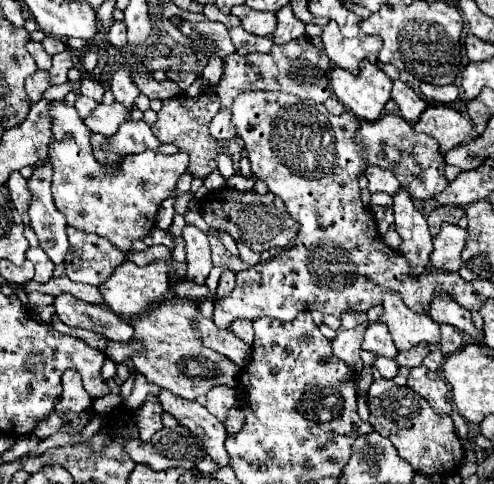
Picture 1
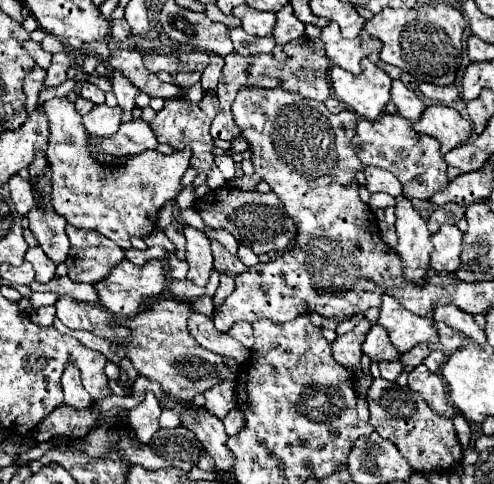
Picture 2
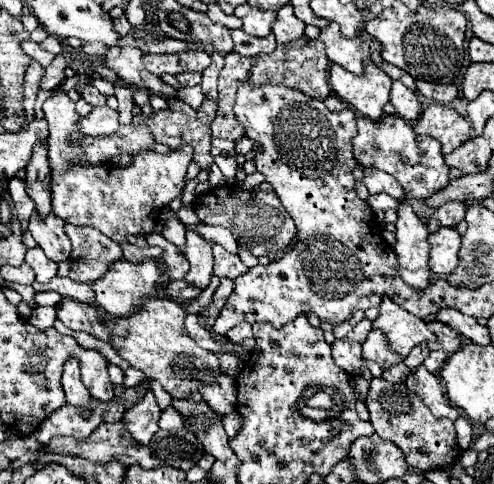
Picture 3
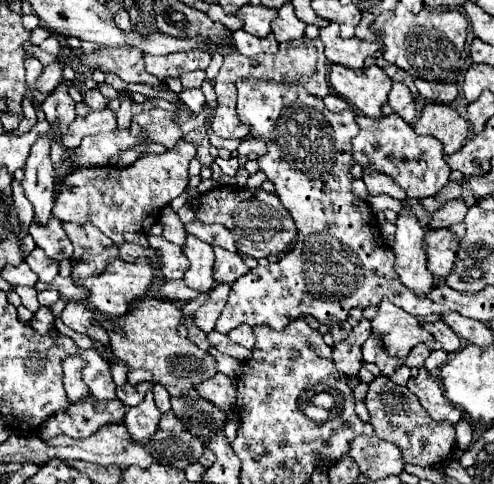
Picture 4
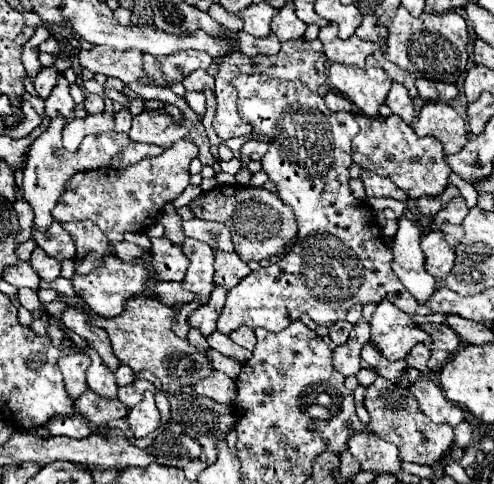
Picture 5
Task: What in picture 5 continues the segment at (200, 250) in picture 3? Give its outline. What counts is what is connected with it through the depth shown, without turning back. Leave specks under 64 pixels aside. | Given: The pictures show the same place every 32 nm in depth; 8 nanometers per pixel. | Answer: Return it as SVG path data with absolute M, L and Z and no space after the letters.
M184 238L180 248L190 260L190 266L182 282L184 290L196 294L196 300L200 300L200 304L206 304L210 292L214 290L214 252L208 244L194 238Z

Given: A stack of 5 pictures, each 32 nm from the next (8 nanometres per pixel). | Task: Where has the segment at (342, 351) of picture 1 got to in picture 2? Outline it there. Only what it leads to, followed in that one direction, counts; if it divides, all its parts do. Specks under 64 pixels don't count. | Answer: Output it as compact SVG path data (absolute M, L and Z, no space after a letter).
M362 318L352 331L344 334L344 336L338 336L332 342L332 356L338 364L344 364L344 368L348 368L348 370L358 370L360 368L360 360L362 360L361 345L365 340L368 328L370 328L370 322L366 318Z

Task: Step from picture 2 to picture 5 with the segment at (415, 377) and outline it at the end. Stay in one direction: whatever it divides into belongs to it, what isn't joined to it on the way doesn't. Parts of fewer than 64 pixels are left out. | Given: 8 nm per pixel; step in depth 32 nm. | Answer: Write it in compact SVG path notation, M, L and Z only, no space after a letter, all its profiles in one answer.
M418 378L416 384L410 386L410 392L416 396L420 410L434 422L434 424L450 424L456 426L464 420L464 410L442 394L442 390L432 380Z

